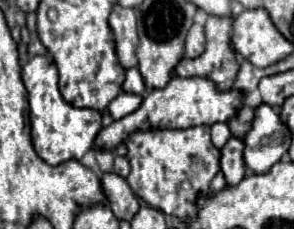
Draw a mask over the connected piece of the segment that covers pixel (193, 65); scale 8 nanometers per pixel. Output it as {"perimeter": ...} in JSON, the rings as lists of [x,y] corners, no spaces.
{"perimeter":[[[208,16],[204,28],[206,28],[204,52],[192,60],[182,58],[174,68],[174,74],[182,78],[190,78],[190,76],[208,78],[216,84],[218,92],[226,92],[232,88],[234,76],[238,74],[240,68],[230,44],[232,18]]]}

